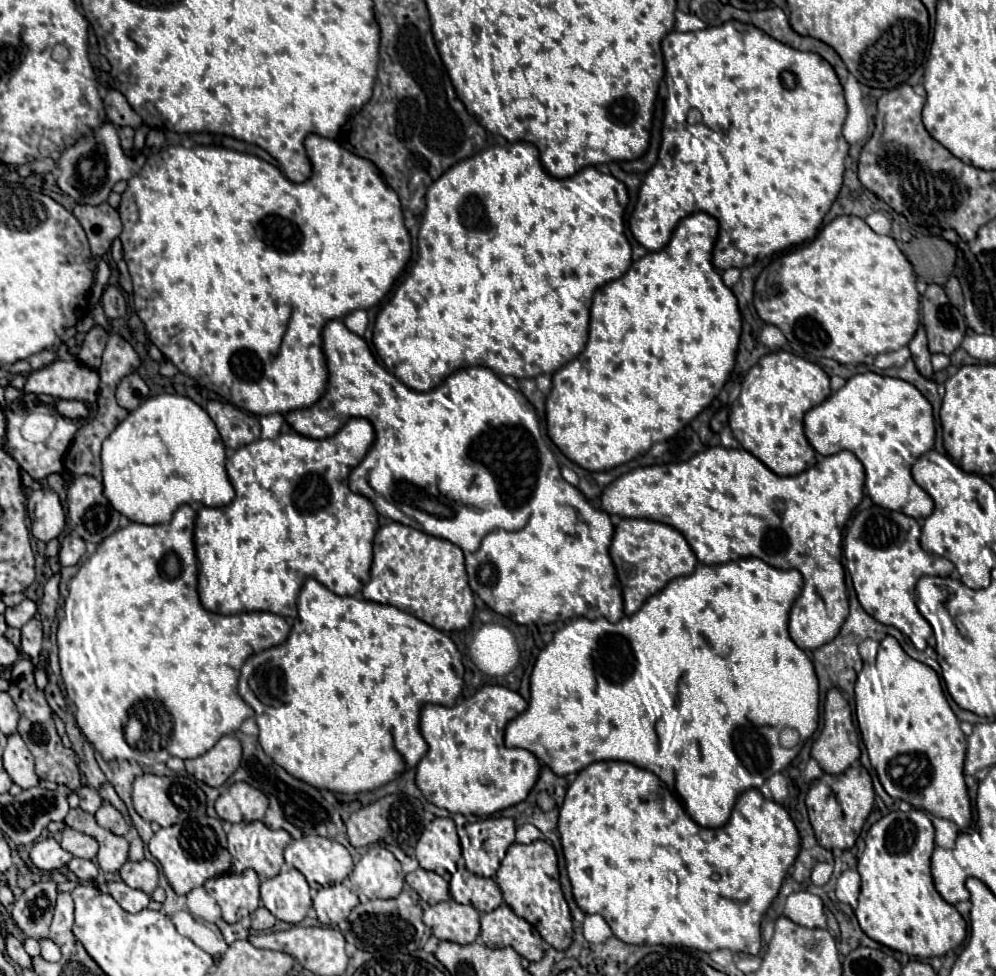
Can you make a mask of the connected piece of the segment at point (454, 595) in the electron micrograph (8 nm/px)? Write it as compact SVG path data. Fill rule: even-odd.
M401 523L383 525L373 541L371 580L363 587L367 601L393 605L441 631L461 631L473 619L473 591L465 573L463 551L447 539L431 537Z

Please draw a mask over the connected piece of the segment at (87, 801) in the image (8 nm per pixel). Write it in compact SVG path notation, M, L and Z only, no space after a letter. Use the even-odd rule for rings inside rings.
M83 785L79 791L77 791L77 795L79 795L79 799L81 799L81 809L83 811L87 811L87 813L95 813L101 805L103 805L103 799L99 797L99 793L95 791L95 789L91 789L91 787L87 787L87 785Z

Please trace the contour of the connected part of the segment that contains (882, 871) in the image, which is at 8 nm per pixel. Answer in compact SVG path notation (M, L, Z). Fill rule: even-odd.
M911 809L909 813L891 811L889 815L881 817L877 823L871 825L867 837L865 837L865 851L859 857L857 871L861 875L861 893L859 893L859 905L855 909L857 921L867 937L873 941L907 953L911 957L939 957L945 955L951 949L957 949L967 935L967 925L963 917L957 913L953 905L943 901L943 897L933 887L931 871L929 871L929 859L935 849L935 831L931 825L931 819L921 809Z

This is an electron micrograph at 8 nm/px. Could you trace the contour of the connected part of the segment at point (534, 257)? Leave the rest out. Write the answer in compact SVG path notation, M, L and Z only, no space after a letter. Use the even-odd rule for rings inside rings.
M511 143L505 147L491 147L473 157L467 157L447 169L429 189L427 207L419 227L417 261L409 277L399 285L391 301L379 311L373 327L373 345L385 367L415 391L431 391L447 375L463 367L489 367L497 375L513 375L517 379L533 379L543 373L555 373L565 363L573 361L587 343L589 309L597 287L619 279L631 265L631 245L623 233L623 207L627 205L627 189L613 175L605 175L595 167L585 167L573 177L555 179L539 163L539 151L531 143Z

